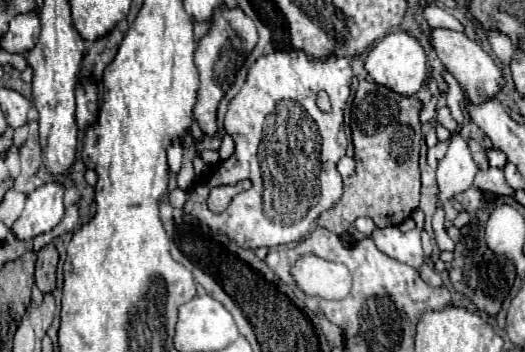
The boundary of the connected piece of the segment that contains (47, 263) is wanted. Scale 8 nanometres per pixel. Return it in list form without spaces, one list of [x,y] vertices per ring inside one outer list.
[[[47,245],[47,247],[43,247],[43,249],[37,253],[35,281],[37,281],[37,287],[39,287],[43,293],[51,293],[51,291],[55,289],[57,261],[59,261],[59,255],[57,255],[57,251],[55,251],[53,245]]]

